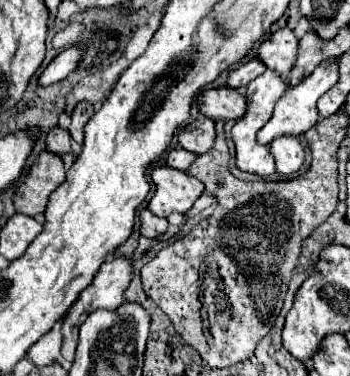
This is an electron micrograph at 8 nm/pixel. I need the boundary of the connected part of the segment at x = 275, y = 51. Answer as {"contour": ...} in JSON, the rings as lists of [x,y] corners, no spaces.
{"contour":[[[282,28],[270,34],[270,38],[258,50],[258,58],[270,70],[280,72],[282,76],[286,76],[290,68],[294,68],[296,56],[298,56],[298,38],[290,28]]]}

